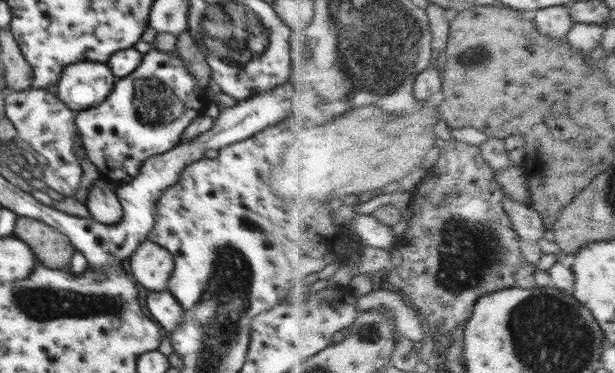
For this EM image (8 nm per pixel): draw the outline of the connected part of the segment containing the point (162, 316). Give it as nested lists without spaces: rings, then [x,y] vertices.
[[[168,290],[152,291],[147,296],[147,308],[167,332],[179,327],[179,323],[183,321],[183,308]]]

